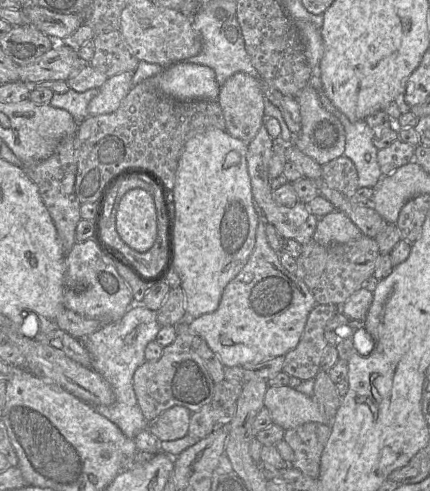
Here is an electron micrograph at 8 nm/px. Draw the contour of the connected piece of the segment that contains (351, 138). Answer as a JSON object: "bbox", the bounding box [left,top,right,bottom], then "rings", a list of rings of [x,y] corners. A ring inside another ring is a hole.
{"bbox":[318,91,381,188],"rings":[[[318,91],[320,101],[342,123],[346,133],[346,144],[343,155],[348,157],[355,165],[358,173],[358,186],[375,188],[381,177],[381,172],[375,146],[376,136],[366,120],[351,122],[326,97],[323,91]]]}

